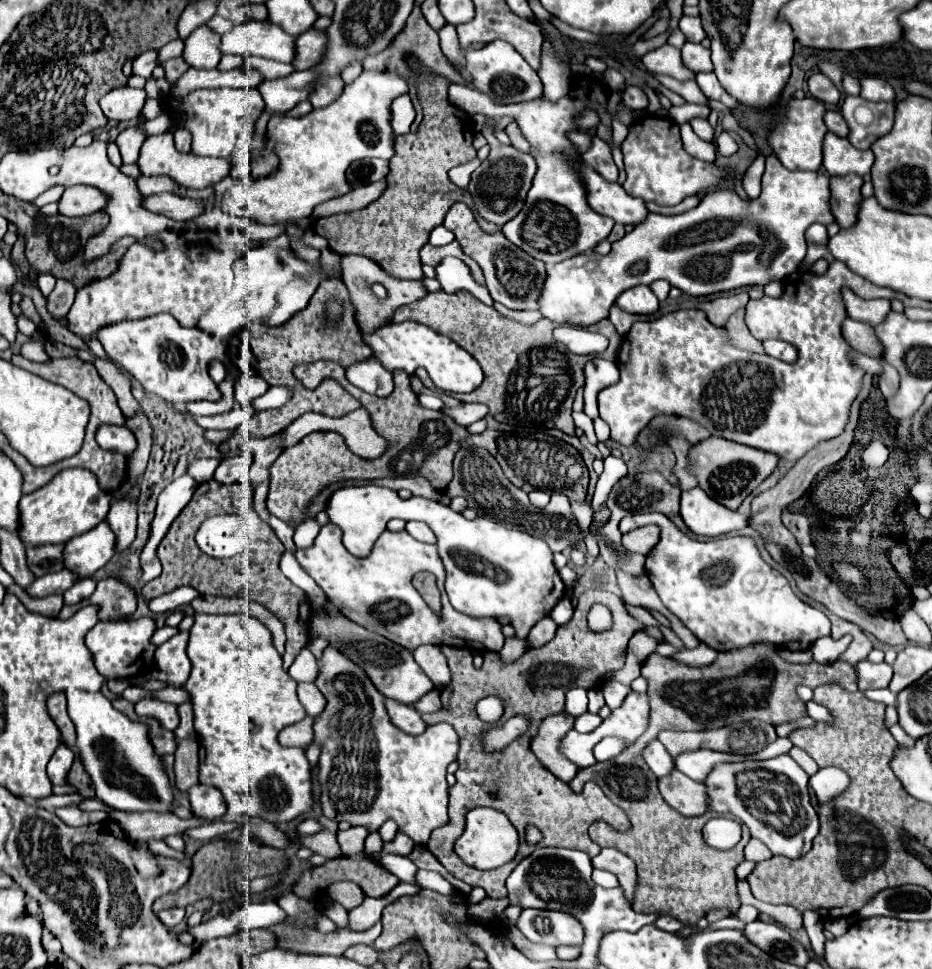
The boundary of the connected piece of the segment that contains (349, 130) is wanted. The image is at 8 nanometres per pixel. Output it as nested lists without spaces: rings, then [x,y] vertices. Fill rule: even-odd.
[[[362,71],[354,83],[344,87],[332,105],[314,109],[304,117],[280,117],[278,123],[268,123],[266,137],[268,143],[274,139],[274,151],[280,159],[276,171],[230,187],[220,209],[234,217],[274,225],[308,217],[316,205],[348,193],[350,185],[344,173],[352,161],[366,157],[390,159],[394,155],[388,107],[394,97],[404,93],[408,93],[408,83],[402,77]]]

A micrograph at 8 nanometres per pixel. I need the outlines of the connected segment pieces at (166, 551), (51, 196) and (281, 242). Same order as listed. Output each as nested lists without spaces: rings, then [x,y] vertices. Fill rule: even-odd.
[[[206,481],[206,483],[200,483],[200,485],[196,487],[192,501],[190,501],[188,507],[184,507],[184,511],[174,519],[172,527],[168,529],[166,537],[162,539],[162,543],[160,543],[160,547],[158,547],[158,559],[160,559],[160,563],[162,563],[162,567],[164,567],[164,569],[162,569],[162,575],[160,575],[158,579],[148,581],[148,583],[142,587],[142,597],[144,597],[146,601],[150,601],[150,599],[160,597],[160,595],[164,595],[164,593],[168,593],[168,591],[174,591],[176,587],[190,585],[190,587],[194,587],[200,595],[226,595],[226,597],[232,597],[232,595],[240,595],[240,593],[242,593],[242,597],[252,599],[252,601],[258,601],[258,603],[262,603],[264,607],[270,607],[270,611],[272,611],[272,613],[284,623],[284,627],[286,627],[284,669],[288,671],[290,665],[294,663],[296,655],[300,653],[300,649],[304,649],[304,647],[308,645],[308,639],[310,639],[310,635],[308,635],[308,617],[310,617],[308,599],[306,599],[306,595],[304,595],[300,589],[296,589],[296,587],[282,575],[278,563],[280,563],[280,557],[282,557],[282,553],[284,553],[284,547],[280,547],[280,549],[276,551],[276,539],[278,539],[276,533],[256,515],[254,505],[252,505],[252,493],[250,493],[252,489],[246,487],[246,485],[228,485],[228,489],[242,489],[242,493],[232,493],[232,495],[234,495],[234,509],[232,509],[232,507],[228,507],[228,505],[226,505],[226,507],[220,507],[220,499],[224,499],[224,491],[218,493],[218,491],[220,491],[218,487],[220,487],[220,485],[218,485],[216,481]],[[220,509],[232,509],[232,513],[244,517],[244,521],[246,521],[246,533],[248,533],[248,537],[250,537],[250,545],[248,545],[246,549],[242,549],[240,553],[236,553],[236,555],[234,555],[236,559],[228,559],[230,557],[218,559],[218,557],[213,558],[204,555],[204,553],[200,551],[200,547],[196,547],[196,541],[194,541],[194,535],[196,535],[200,523],[202,523],[206,517],[218,515]]]
[[[52,187],[50,191],[46,191],[46,193],[44,193],[44,195],[40,195],[38,199],[34,199],[34,201],[32,201],[32,205],[42,207],[42,205],[46,205],[46,203],[54,203],[54,201],[58,201],[58,193],[62,193],[62,191],[64,191],[64,187],[60,187],[60,189],[58,189],[58,187],[56,187],[56,189]]]
[[[286,235],[270,239],[262,247],[248,251],[248,255],[240,257],[234,263],[236,281],[232,291],[222,299],[222,303],[216,303],[214,307],[208,309],[206,319],[200,319],[198,327],[218,339],[228,337],[230,331],[244,329],[248,321],[258,321],[264,325],[278,327],[288,319],[292,319],[296,311],[302,311],[308,305],[320,281],[324,279],[324,273],[336,269],[340,269],[340,255],[330,249],[322,249],[322,267],[318,269],[290,255],[290,245],[286,241]]]

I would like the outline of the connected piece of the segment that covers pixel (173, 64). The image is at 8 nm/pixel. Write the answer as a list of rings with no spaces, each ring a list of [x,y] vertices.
[[[176,57],[176,59],[168,59],[168,61],[164,63],[164,69],[166,69],[168,81],[174,83],[174,81],[188,69],[188,65],[182,61],[182,57]]]

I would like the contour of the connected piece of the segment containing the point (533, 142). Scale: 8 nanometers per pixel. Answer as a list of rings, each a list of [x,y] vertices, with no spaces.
[[[590,77],[578,79],[572,91],[564,99],[558,99],[556,103],[548,103],[548,99],[536,99],[516,105],[498,105],[492,99],[488,99],[488,95],[456,83],[450,85],[448,99],[468,101],[468,113],[472,115],[482,113],[494,121],[504,115],[512,117],[532,147],[530,155],[534,155],[538,171],[528,191],[524,209],[504,225],[508,241],[512,241],[516,247],[520,247],[534,259],[542,259],[544,263],[554,265],[568,257],[592,251],[600,241],[604,241],[610,235],[614,221],[590,209],[586,201],[586,187],[574,169],[576,167],[574,163],[578,161],[582,163],[582,157],[568,139],[570,131],[580,131],[576,117],[582,115],[586,109],[594,109],[600,117],[600,123],[612,127],[612,115],[608,111],[608,93],[598,81]]]

